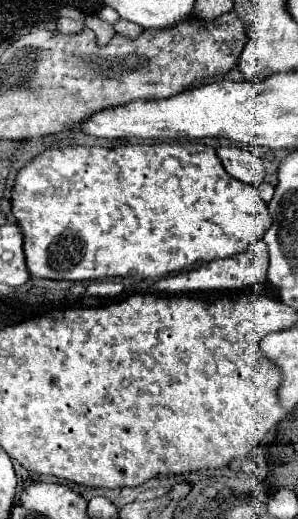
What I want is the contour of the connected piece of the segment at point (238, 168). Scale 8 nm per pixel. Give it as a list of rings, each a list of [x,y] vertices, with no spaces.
[[[221,147],[217,155],[221,163],[223,161],[233,163],[233,165],[223,165],[223,169],[237,181],[253,185],[253,187],[259,187],[263,183],[263,177],[265,177],[263,162],[259,161],[251,151],[237,149],[237,147]]]

